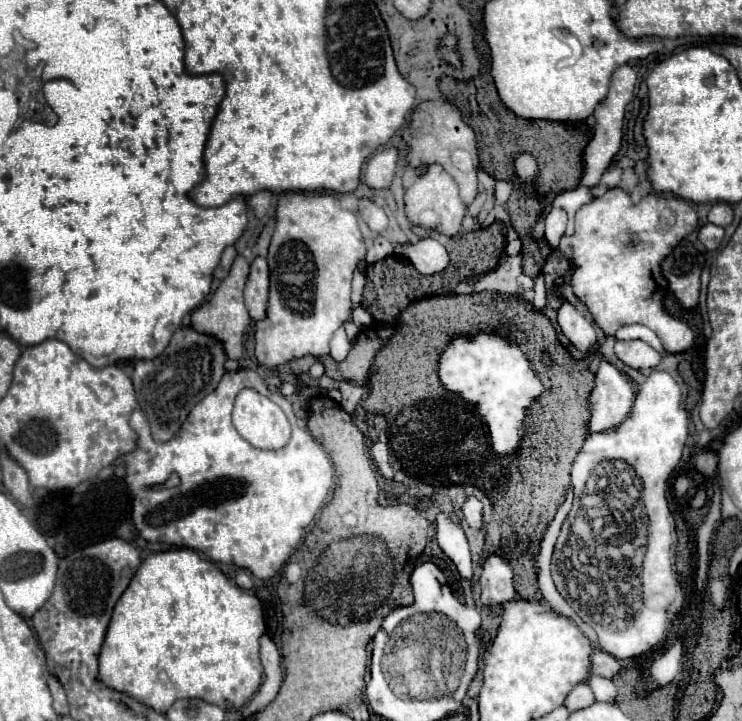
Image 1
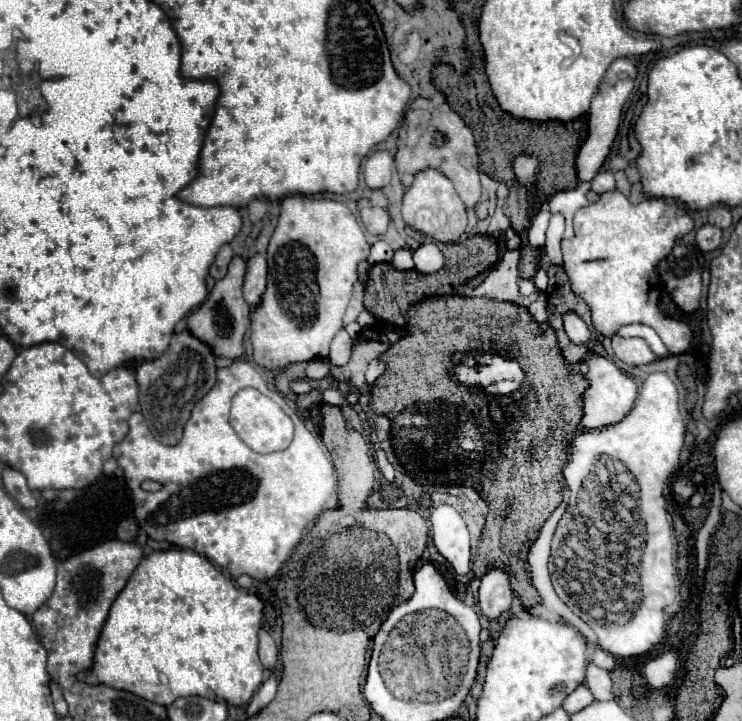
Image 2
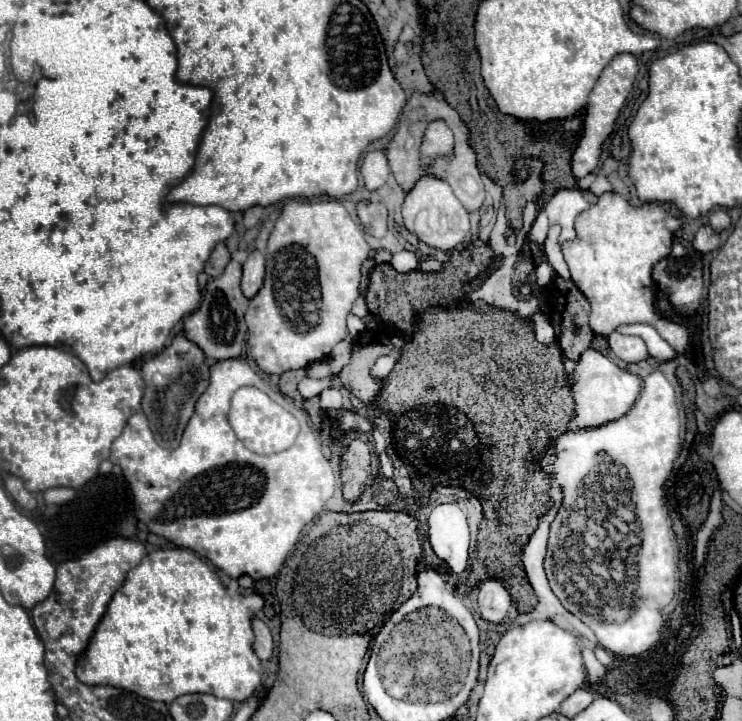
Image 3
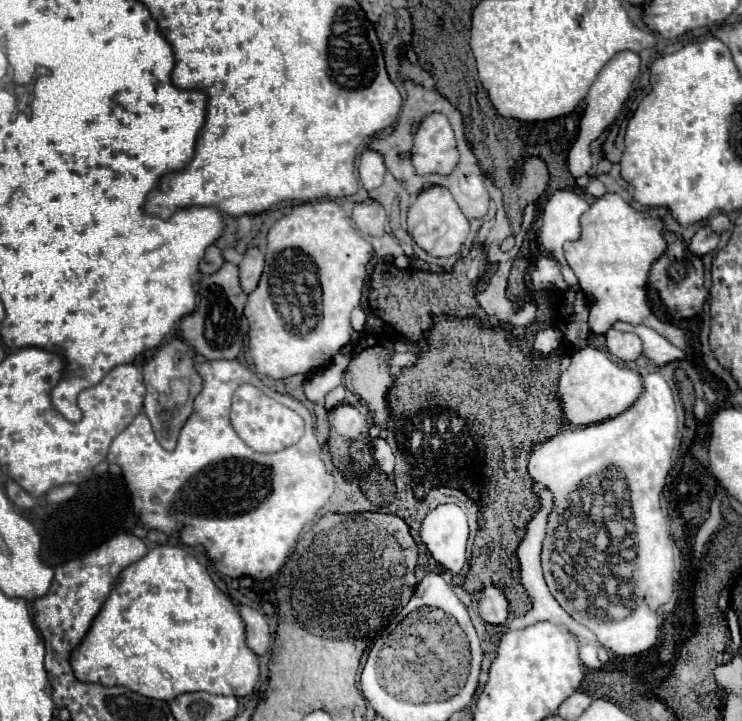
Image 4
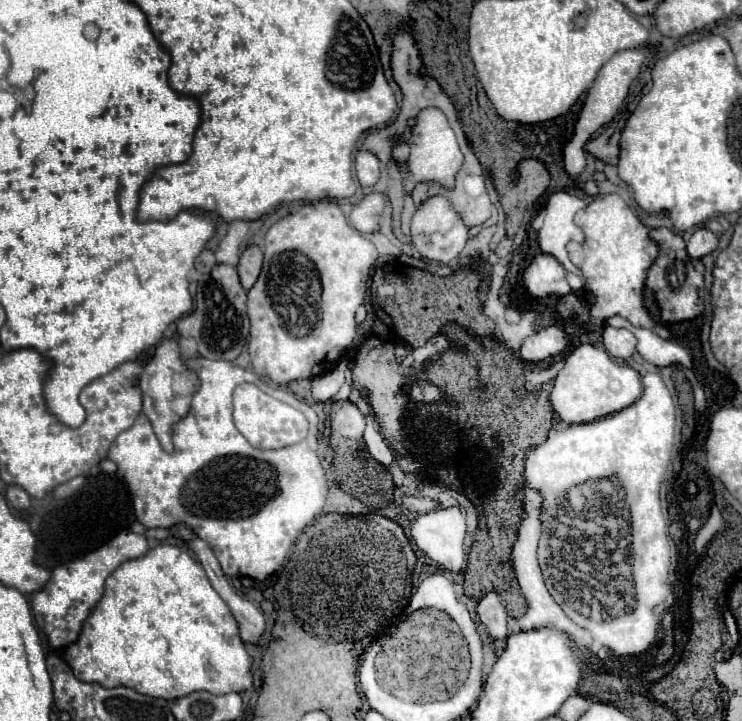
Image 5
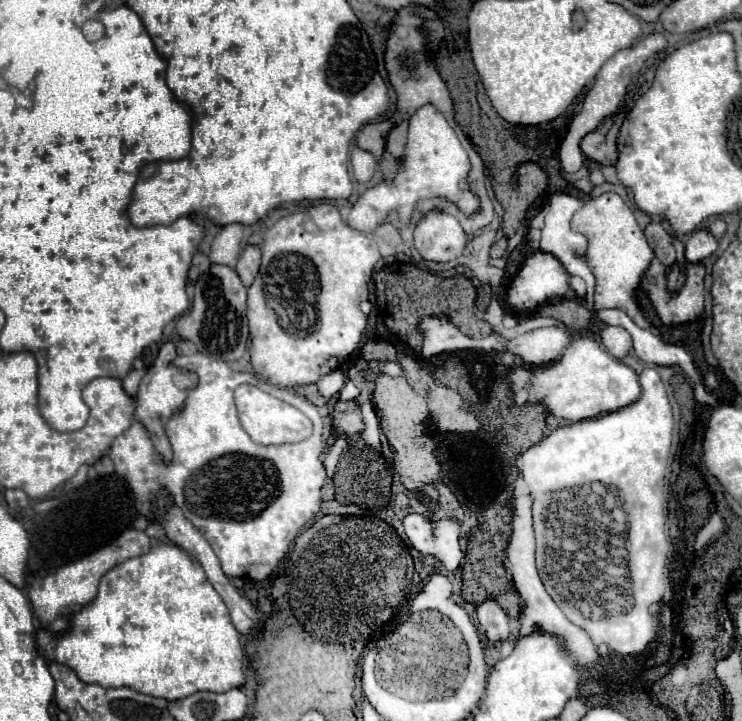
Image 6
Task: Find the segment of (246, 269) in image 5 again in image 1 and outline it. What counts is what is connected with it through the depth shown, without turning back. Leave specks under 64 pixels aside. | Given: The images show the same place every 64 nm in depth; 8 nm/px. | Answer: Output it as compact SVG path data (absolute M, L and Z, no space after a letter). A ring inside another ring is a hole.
M256 256L250 264L250 276L244 288L246 308L252 320L260 320L266 316L268 304L268 264L264 256Z

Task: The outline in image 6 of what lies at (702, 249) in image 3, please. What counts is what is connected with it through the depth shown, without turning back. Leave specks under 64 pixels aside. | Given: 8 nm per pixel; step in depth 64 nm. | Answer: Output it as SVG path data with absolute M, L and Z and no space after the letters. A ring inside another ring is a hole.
M696 230L690 240L686 242L686 260L692 262L692 264L698 264L702 262L704 258L708 258L710 254L714 254L718 248L716 244L716 238L706 232L706 230Z

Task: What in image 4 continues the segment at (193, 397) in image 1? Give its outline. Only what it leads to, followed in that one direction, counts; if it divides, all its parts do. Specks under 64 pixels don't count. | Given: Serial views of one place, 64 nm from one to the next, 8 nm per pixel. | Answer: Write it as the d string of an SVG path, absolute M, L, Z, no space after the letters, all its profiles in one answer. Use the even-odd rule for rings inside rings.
M174 338L162 344L152 360L144 366L144 384L146 384L146 398L144 398L144 412L152 422L158 442L166 450L174 450L180 428L192 414L192 402L202 390L202 378L194 370L194 354L190 348L184 346L180 338Z

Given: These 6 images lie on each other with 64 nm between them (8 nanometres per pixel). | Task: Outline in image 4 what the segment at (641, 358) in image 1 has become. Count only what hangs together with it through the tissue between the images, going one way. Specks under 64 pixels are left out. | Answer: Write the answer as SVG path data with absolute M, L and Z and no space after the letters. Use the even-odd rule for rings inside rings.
M610 328L606 334L606 346L608 352L624 362L636 360L642 354L642 340L636 334L630 332L618 332L614 328Z

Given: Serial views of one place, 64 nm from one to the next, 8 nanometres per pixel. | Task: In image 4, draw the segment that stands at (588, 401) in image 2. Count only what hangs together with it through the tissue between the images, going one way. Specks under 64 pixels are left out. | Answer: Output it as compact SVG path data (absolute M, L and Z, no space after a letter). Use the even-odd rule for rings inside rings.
M586 346L582 350L574 352L570 359L570 366L560 374L557 399L562 406L563 419L574 426L588 426L588 424L602 422L606 418L614 418L614 416L622 414L626 408L630 408L634 404L634 400L642 392L642 376L636 370L622 368L622 366L614 364L608 358L608 354L602 352L602 350L598 350L598 348Z

